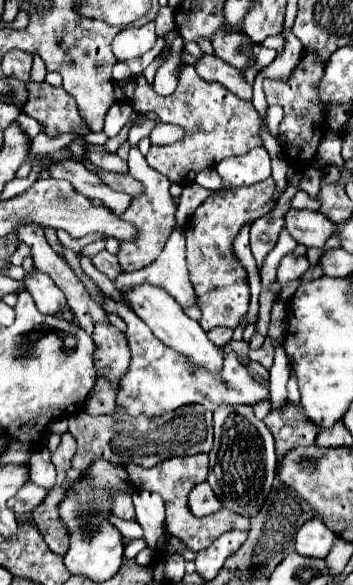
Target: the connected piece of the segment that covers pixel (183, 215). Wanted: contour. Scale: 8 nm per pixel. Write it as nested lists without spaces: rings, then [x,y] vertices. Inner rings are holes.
[[[187,184],[183,188],[181,202],[177,206],[177,222],[183,222],[183,226],[185,226],[191,218],[191,214],[197,210],[197,206],[203,202],[203,198],[207,198],[211,194],[213,194],[211,190],[205,190],[205,188],[195,186],[195,184]]]

